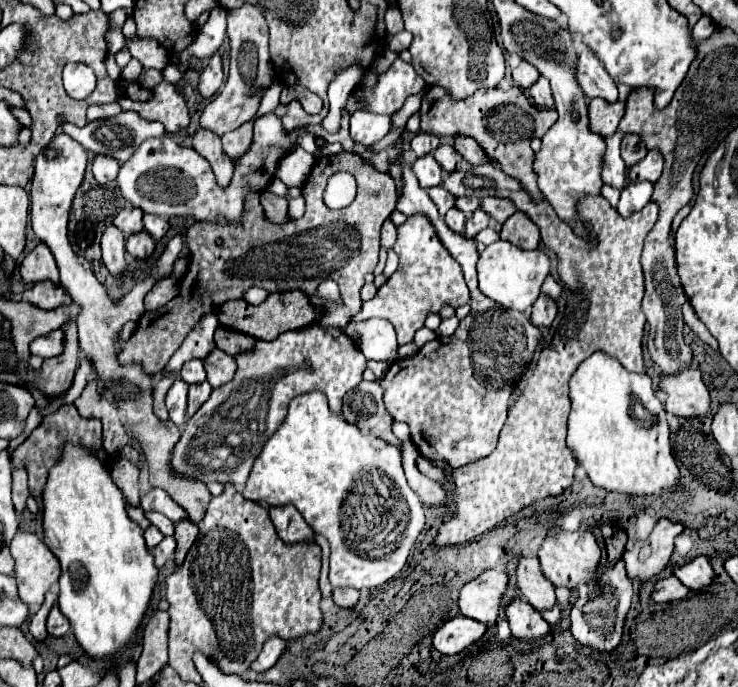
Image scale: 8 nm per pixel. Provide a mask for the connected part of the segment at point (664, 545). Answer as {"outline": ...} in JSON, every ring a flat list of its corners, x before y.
{"outline":[[663,518,645,542,635,542,635,546,623,554,631,582,637,580,639,584,645,584,649,578,663,572,673,554,673,540,681,532,681,524]]}

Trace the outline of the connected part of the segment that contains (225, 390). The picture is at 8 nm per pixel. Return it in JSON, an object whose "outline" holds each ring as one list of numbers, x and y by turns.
{"outline":[[313,328,313,332,283,332,273,342,257,342,253,352,237,356,237,376,229,384,223,384,221,388,213,390,209,400,185,422,187,428,181,432,181,438,171,452,169,468,173,470,175,476,187,476,205,484,221,482,221,484,243,486,249,478,253,462,261,454,265,442,281,426,281,420,285,420,289,402,295,396,319,390,327,394,331,410,341,412,345,392,361,382,363,370,365,370,365,356,343,330]]}

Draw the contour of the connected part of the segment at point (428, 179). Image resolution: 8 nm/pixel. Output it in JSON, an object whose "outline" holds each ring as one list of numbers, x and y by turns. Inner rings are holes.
{"outline":[[431,154,423,156,423,158,417,158,413,162,413,172,415,172,421,188,439,186,441,180,443,180,443,170,441,170,441,166,435,162,435,158]]}

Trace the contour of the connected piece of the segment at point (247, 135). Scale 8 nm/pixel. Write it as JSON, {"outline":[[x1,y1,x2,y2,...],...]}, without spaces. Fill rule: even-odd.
{"outline":[[253,120,241,124,237,130,223,134,223,150,227,152,229,158,237,158,249,146,251,136,253,136],[225,144,231,144,231,146,225,146]]}

